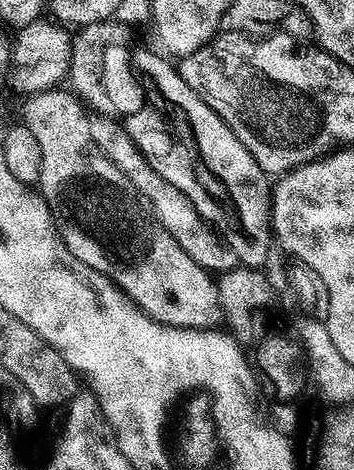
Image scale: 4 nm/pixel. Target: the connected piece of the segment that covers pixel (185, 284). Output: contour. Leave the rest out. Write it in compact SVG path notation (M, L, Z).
M68 88L40 90L24 100L22 124L30 128L30 133L38 139L42 151L42 172L38 183L38 193L48 201L52 213L52 223L60 233L66 248L82 264L102 272L128 299L149 318L161 322L163 326L177 326L183 330L209 330L219 327L225 321L224 309L220 307L220 288L217 279L203 270L186 252L182 252L178 240L162 228L162 224L152 213L152 205L110 164L110 160L94 144L90 136L90 114L79 98Z

